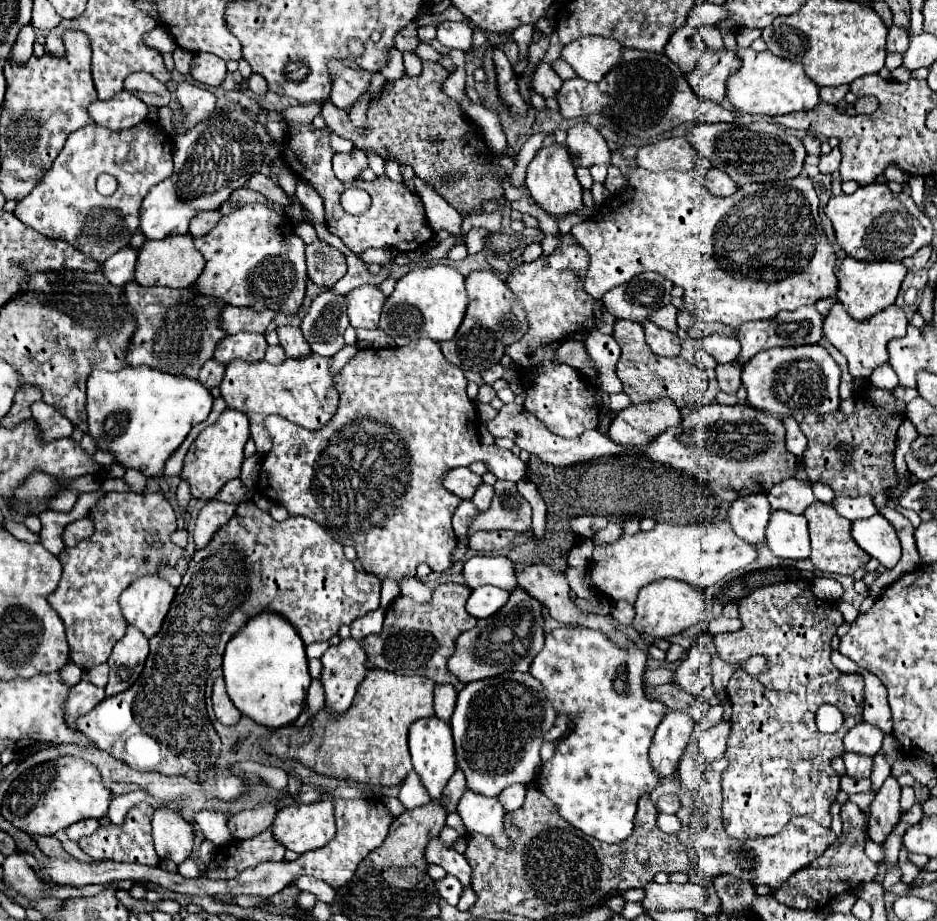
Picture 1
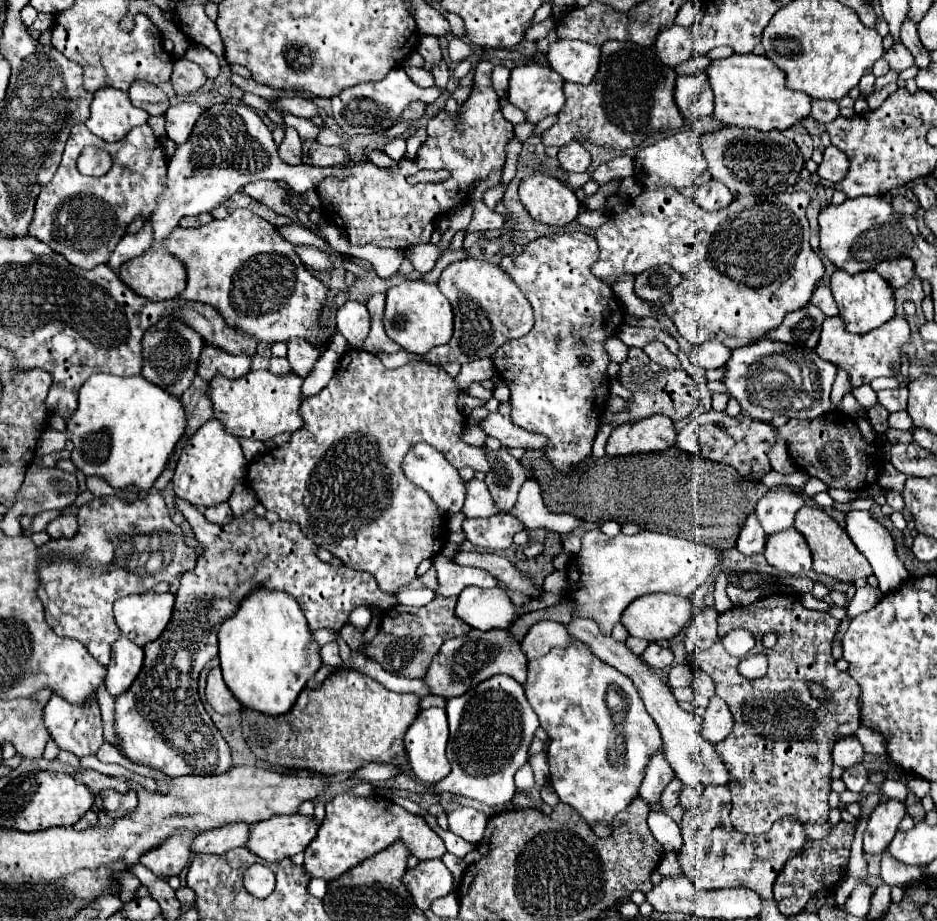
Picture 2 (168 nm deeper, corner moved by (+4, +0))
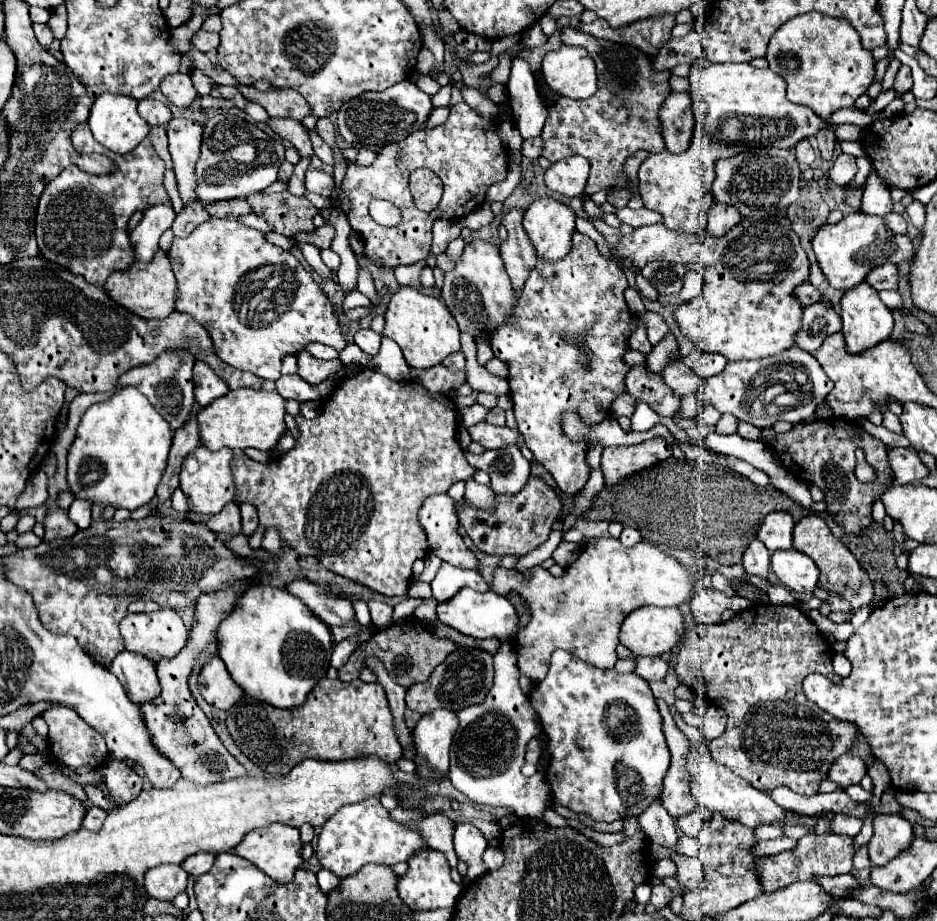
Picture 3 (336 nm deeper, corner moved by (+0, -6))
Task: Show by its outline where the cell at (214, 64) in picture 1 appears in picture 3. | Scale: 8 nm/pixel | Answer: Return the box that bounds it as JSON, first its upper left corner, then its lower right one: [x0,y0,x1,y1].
[159,73,197,109]

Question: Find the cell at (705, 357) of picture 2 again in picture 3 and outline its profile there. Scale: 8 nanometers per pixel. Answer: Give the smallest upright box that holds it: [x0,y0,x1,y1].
[681,351,727,379]

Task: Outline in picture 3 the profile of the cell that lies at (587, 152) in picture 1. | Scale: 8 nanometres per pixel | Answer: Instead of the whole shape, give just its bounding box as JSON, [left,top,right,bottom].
[545,155,589,199]

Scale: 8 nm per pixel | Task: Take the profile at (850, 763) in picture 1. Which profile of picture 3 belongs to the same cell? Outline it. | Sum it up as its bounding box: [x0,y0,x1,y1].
[845,785,871,803]

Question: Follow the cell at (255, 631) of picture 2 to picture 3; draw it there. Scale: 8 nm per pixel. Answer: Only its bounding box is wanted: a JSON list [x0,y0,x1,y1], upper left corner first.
[217,585,333,709]

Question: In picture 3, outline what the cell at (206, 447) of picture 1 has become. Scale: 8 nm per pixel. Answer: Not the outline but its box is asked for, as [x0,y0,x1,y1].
[181,445,235,515]

